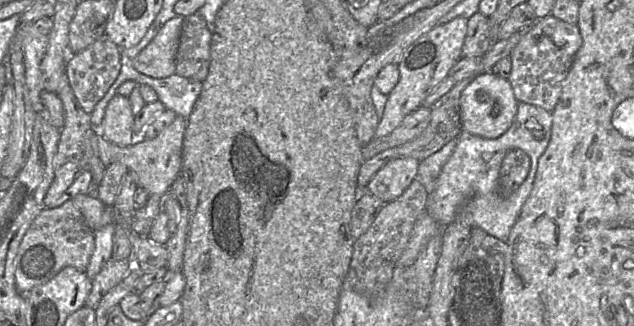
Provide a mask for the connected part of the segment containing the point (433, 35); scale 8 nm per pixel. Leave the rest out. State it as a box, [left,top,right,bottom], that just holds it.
[375,17,468,137]

